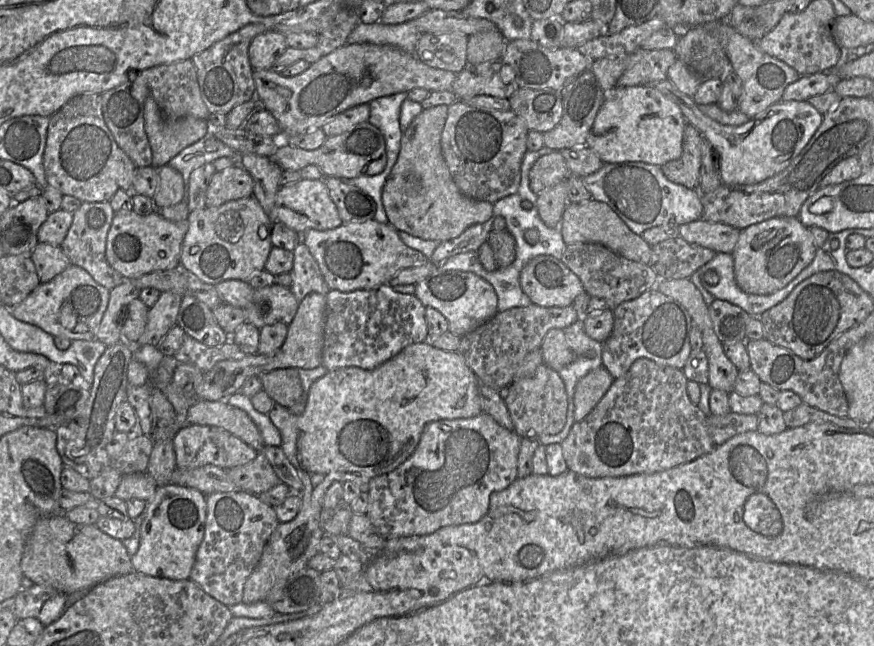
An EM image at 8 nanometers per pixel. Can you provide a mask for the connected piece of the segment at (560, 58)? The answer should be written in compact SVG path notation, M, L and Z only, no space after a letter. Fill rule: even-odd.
M531 39L506 43L501 60L512 70L520 88L562 90L565 81L589 68L590 61L576 48L546 48Z

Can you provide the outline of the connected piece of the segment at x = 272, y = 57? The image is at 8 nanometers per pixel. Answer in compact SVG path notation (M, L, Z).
M268 30L256 35L251 40L248 49L249 61L253 71L258 69L273 69L276 60L284 53L287 47L286 35L279 31Z

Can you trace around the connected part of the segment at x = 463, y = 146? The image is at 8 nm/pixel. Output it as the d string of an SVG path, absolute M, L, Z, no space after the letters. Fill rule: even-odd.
M457 100L448 106L441 137L444 159L450 173L467 197L492 204L517 193L521 183L521 165L528 150L529 128L511 109L499 111L470 106Z

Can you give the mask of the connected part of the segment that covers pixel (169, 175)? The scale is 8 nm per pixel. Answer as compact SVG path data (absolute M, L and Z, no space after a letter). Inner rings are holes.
M168 164L157 169L159 186L152 197L154 205L158 208L163 208L186 200L182 174Z

